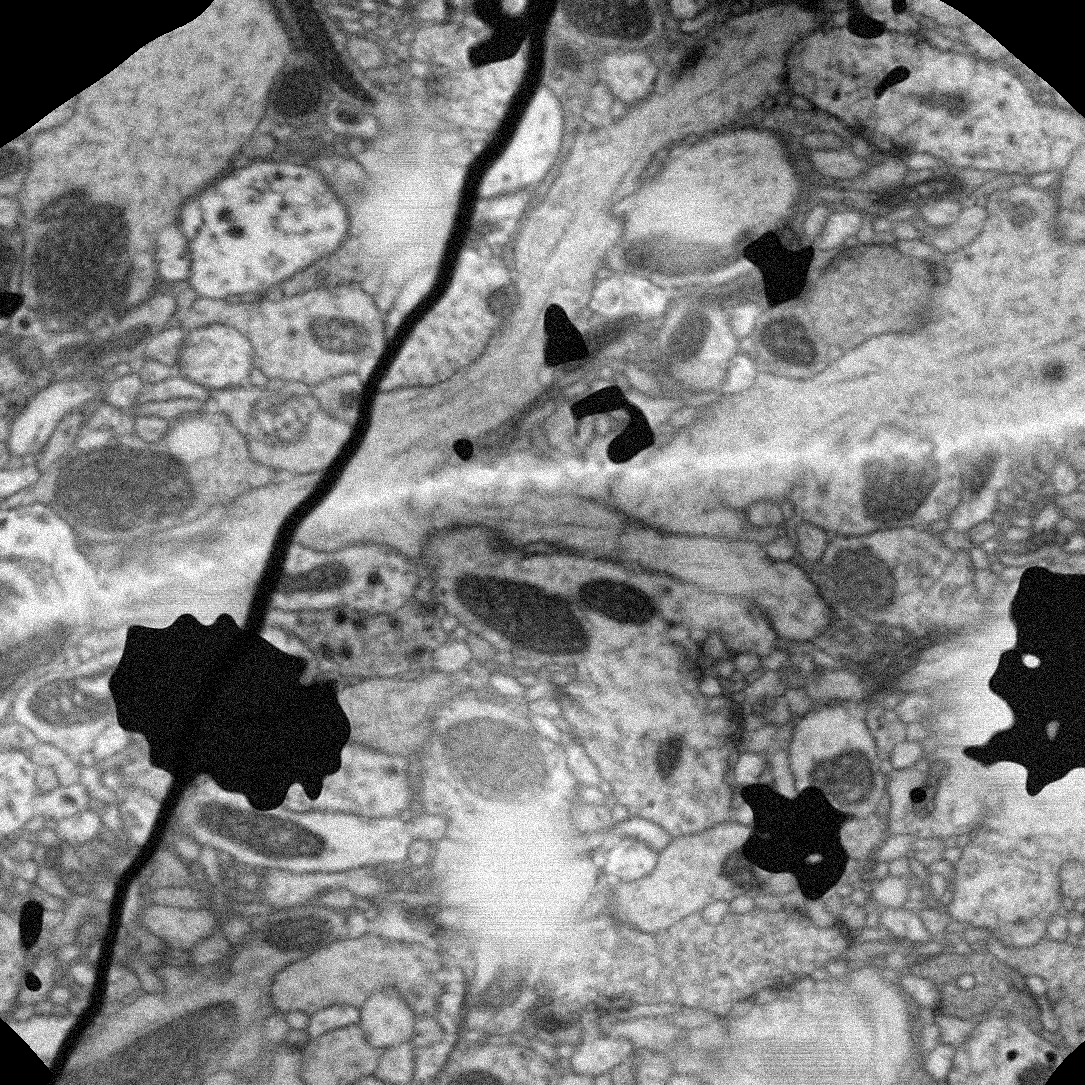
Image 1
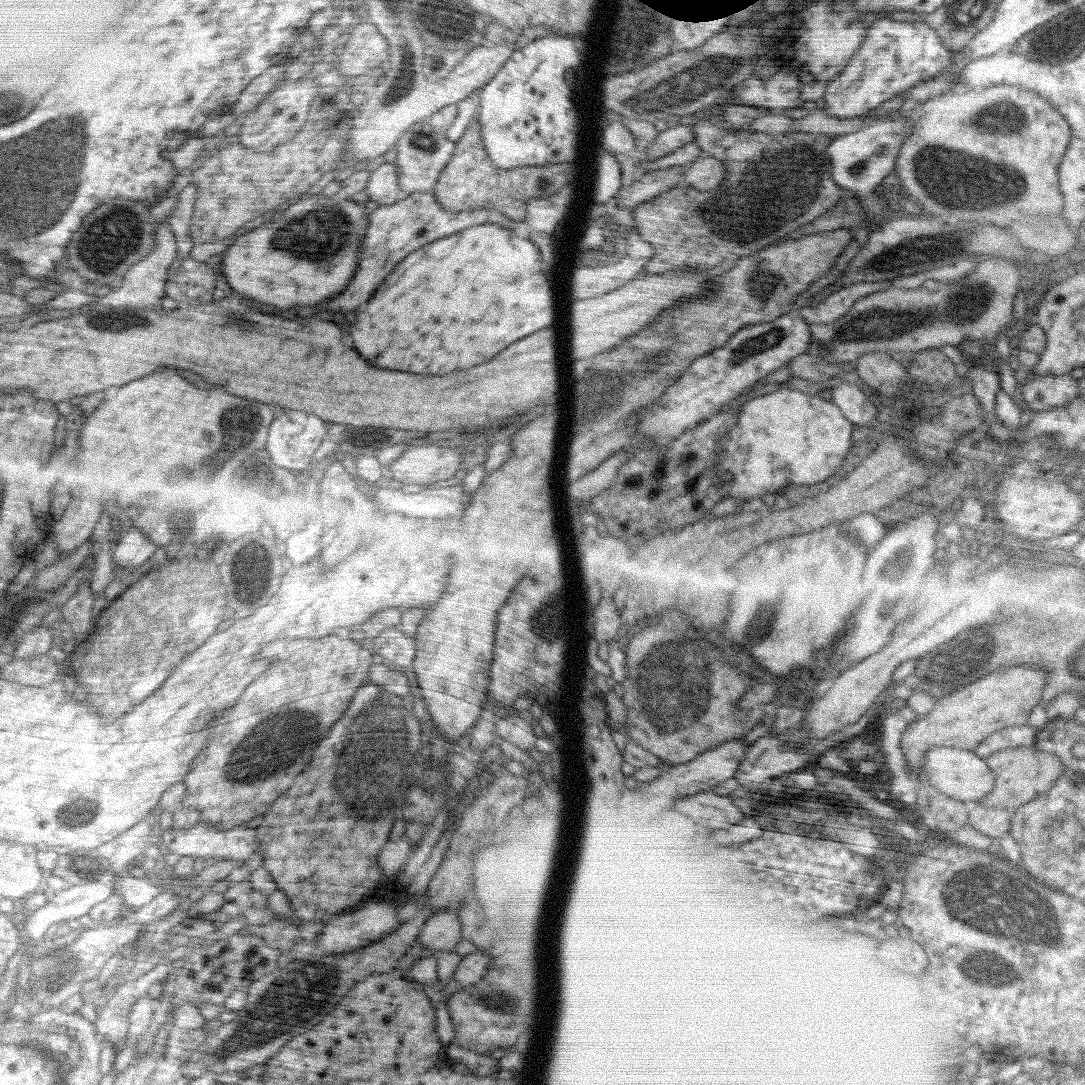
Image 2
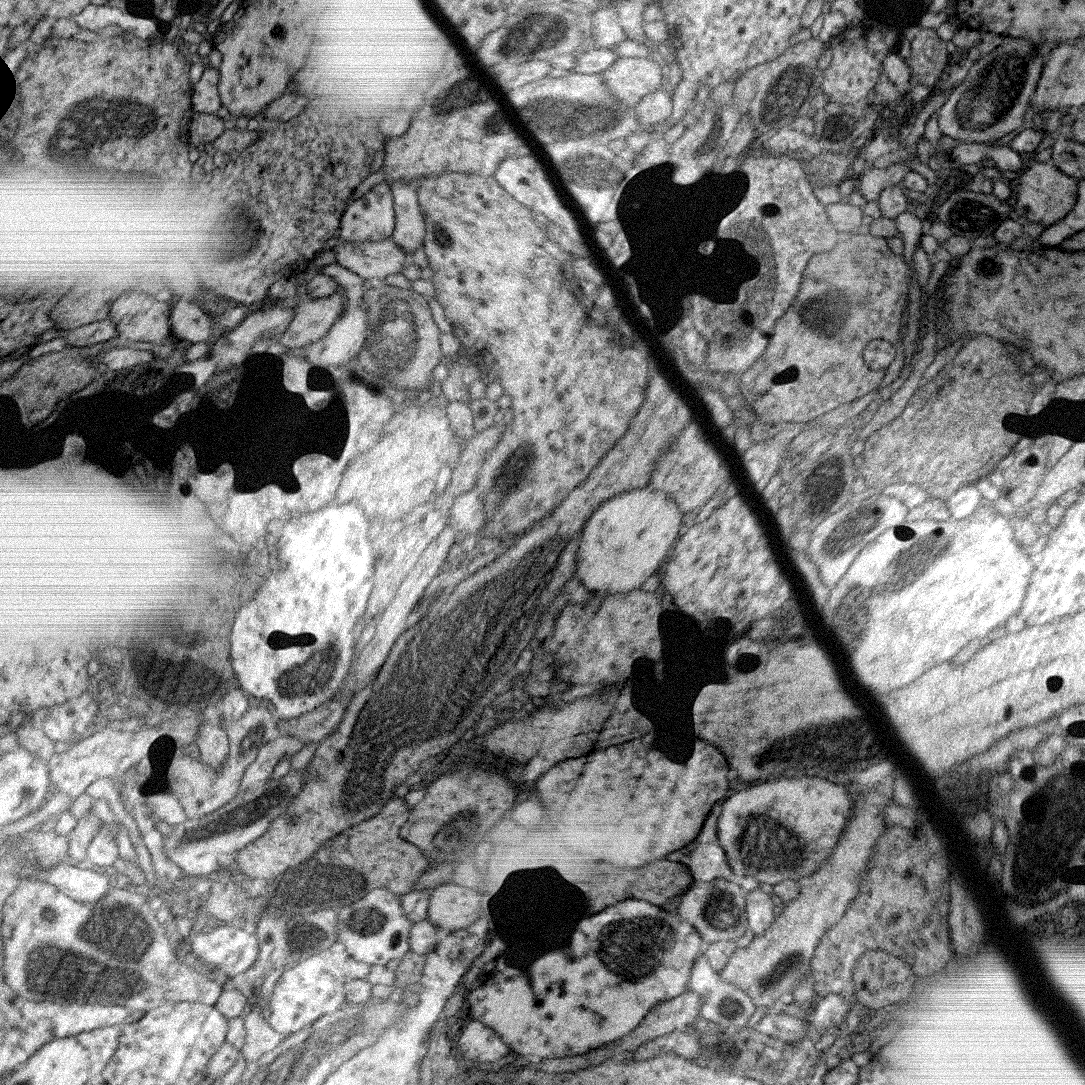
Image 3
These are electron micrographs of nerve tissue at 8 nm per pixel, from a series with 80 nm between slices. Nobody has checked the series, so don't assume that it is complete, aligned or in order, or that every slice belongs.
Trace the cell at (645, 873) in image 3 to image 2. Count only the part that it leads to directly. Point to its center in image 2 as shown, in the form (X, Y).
(469, 179)

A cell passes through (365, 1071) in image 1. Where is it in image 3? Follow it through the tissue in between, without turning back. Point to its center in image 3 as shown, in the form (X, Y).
(88, 301)

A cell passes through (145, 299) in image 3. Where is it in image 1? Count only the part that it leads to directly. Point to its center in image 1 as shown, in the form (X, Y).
(387, 1015)

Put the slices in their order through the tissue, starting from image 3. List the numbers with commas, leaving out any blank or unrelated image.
3, 2, 1

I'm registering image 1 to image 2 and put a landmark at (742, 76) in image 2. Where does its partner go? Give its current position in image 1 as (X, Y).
(40, 384)

